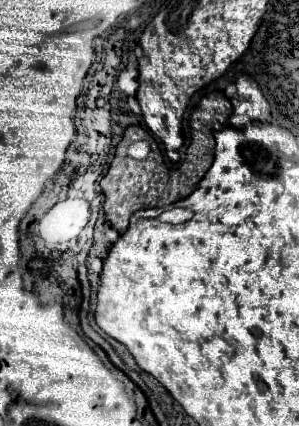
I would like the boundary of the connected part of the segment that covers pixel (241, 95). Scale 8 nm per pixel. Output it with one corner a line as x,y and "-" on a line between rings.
240,75
236,79
236,89
236,95
230,99
234,107
234,113
230,115
232,127
242,129
250,121
270,121
270,105
252,77

